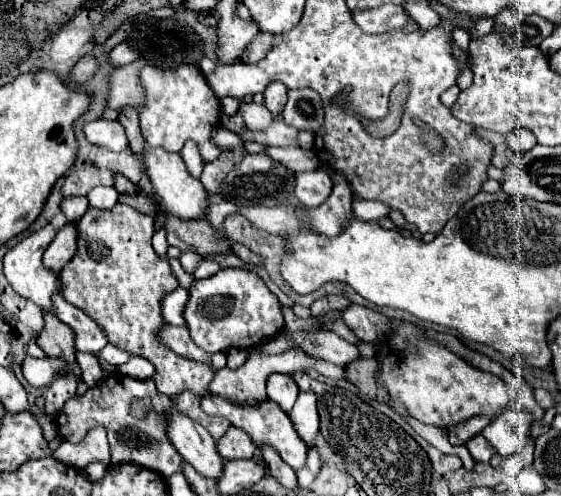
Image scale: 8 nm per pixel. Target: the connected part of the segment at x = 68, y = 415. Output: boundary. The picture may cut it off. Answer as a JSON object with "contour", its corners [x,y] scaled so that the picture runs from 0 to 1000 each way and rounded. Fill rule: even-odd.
{"contour":[[[200,754],[189,766],[182,766],[175,778],[160,782],[150,798],[125,802],[111,831],[100,839],[103,875],[111,887],[121,887],[128,895],[139,895],[153,883],[153,875],[182,859],[193,871],[193,895],[196,895],[196,935],[239,935],[246,944],[278,952],[285,960],[307,960],[321,948],[324,923],[310,907],[310,899],[296,887],[296,871],[289,871],[289,847],[285,831],[264,831],[257,843],[242,843],[232,835],[235,819],[235,794],[228,782],[210,778],[203,782],[203,762],[228,762],[221,754]]]}

